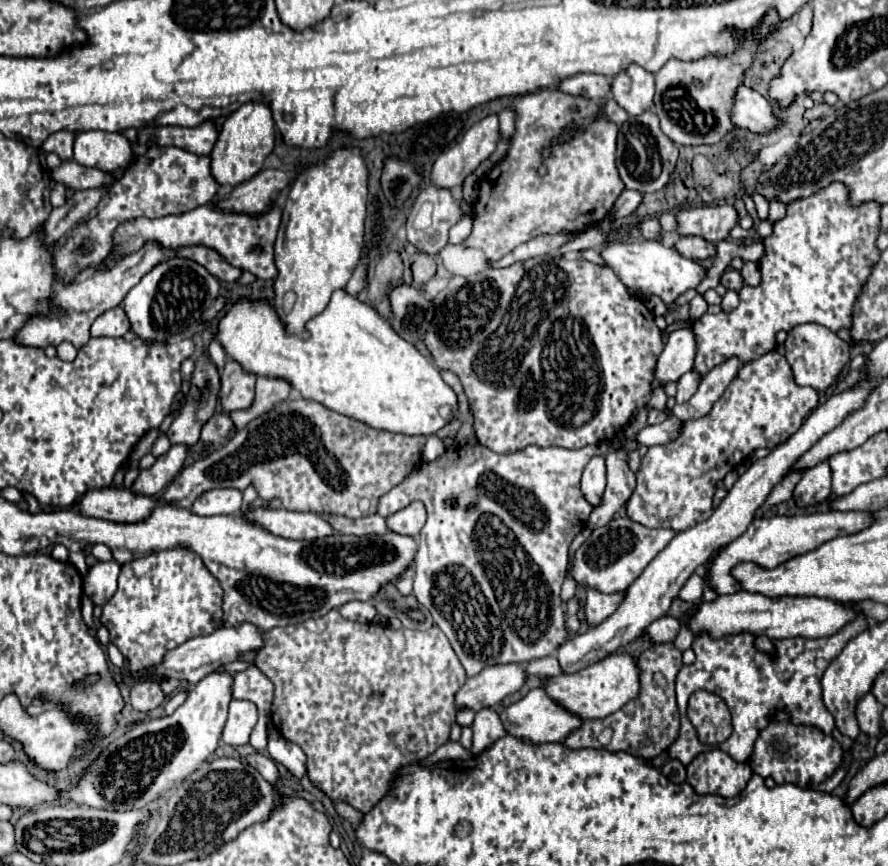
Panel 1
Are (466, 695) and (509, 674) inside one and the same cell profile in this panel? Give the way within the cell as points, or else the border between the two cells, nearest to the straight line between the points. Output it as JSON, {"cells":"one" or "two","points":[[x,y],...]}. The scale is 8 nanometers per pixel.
{"cells":"one","points":[[492,683]]}

